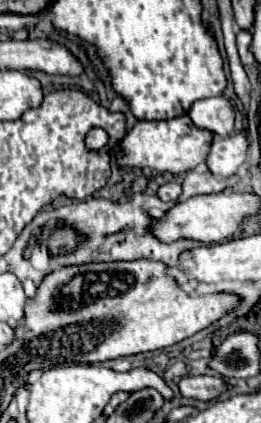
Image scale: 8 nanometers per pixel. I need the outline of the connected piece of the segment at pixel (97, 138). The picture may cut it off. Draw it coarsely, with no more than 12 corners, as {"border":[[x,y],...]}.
{"border":[[92,128],[86,136],[88,150],[100,150],[108,142],[102,128]]}

